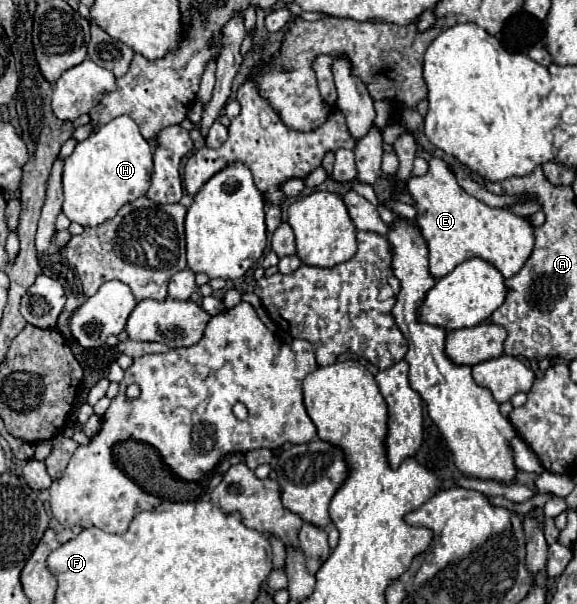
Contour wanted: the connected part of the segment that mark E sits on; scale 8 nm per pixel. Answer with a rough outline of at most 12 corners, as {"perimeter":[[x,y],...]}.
{"perimeter":[[442,158],[406,184],[430,274],[482,258],[504,278],[534,246],[528,220],[468,196]]}

